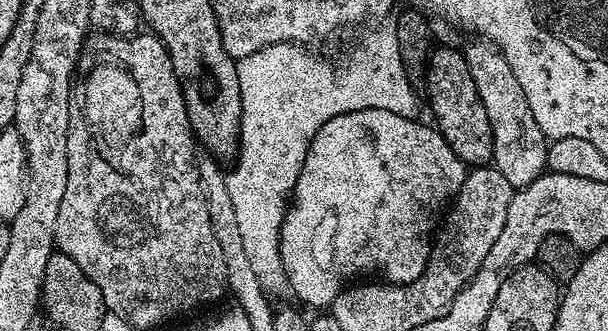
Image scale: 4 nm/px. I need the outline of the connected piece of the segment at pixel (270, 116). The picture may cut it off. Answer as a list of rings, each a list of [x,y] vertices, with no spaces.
[[[391,31],[388,32],[372,32],[368,37],[365,38],[364,41],[361,42],[360,48],[356,48],[352,52],[352,57],[349,58],[348,61],[345,62],[344,68],[335,68],[332,64],[327,64],[324,60],[319,60],[318,57],[315,56],[312,52],[307,52],[307,47],[301,46],[299,43],[293,42],[290,44],[271,44],[270,46],[266,46],[262,50],[258,50],[254,54],[250,54],[246,58],[242,58],[238,61],[236,66],[236,73],[238,74],[238,86],[240,87],[240,93],[242,94],[242,122],[240,123],[240,150],[238,155],[235,157],[234,165],[236,164],[236,169],[229,171],[227,173],[227,184],[230,192],[230,199],[234,204],[235,217],[238,218],[238,229],[239,233],[242,234],[242,243],[243,249],[246,250],[246,255],[250,258],[251,269],[254,270],[255,274],[258,276],[258,281],[260,281],[261,286],[264,287],[264,290],[268,294],[274,294],[274,292],[285,291],[288,288],[288,279],[286,278],[286,270],[282,266],[282,258],[280,257],[280,227],[282,226],[282,222],[284,221],[285,214],[288,213],[288,205],[290,203],[289,197],[291,197],[292,192],[296,188],[296,183],[298,182],[298,174],[302,170],[302,162],[306,162],[306,154],[310,150],[310,142],[314,137],[318,134],[318,130],[322,130],[322,126],[326,126],[326,122],[330,122],[330,118],[334,118],[338,114],[346,114],[347,112],[353,112],[354,110],[364,110],[366,108],[376,108],[380,104],[380,100],[384,100],[384,96],[386,96],[386,92],[392,92],[392,94],[396,94],[396,96],[408,96],[408,87],[406,84],[409,82],[408,75],[406,74],[406,70],[404,69],[404,60],[400,56],[400,47],[396,45],[396,37],[393,35]]]

